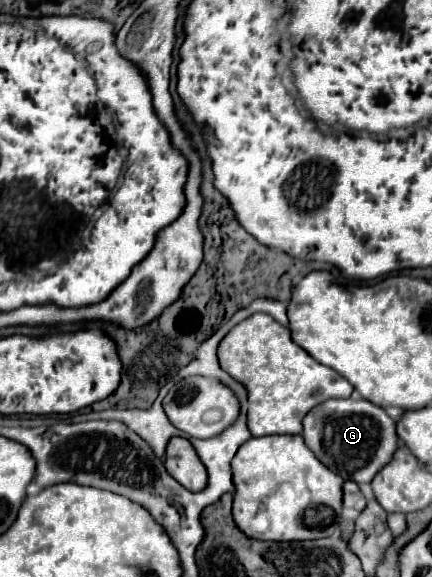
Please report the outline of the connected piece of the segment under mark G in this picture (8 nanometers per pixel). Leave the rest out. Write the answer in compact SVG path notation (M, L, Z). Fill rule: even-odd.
M331 398L309 410L303 418L303 440L329 470L357 484L369 484L375 472L391 460L397 446L395 422L383 408L363 398Z

